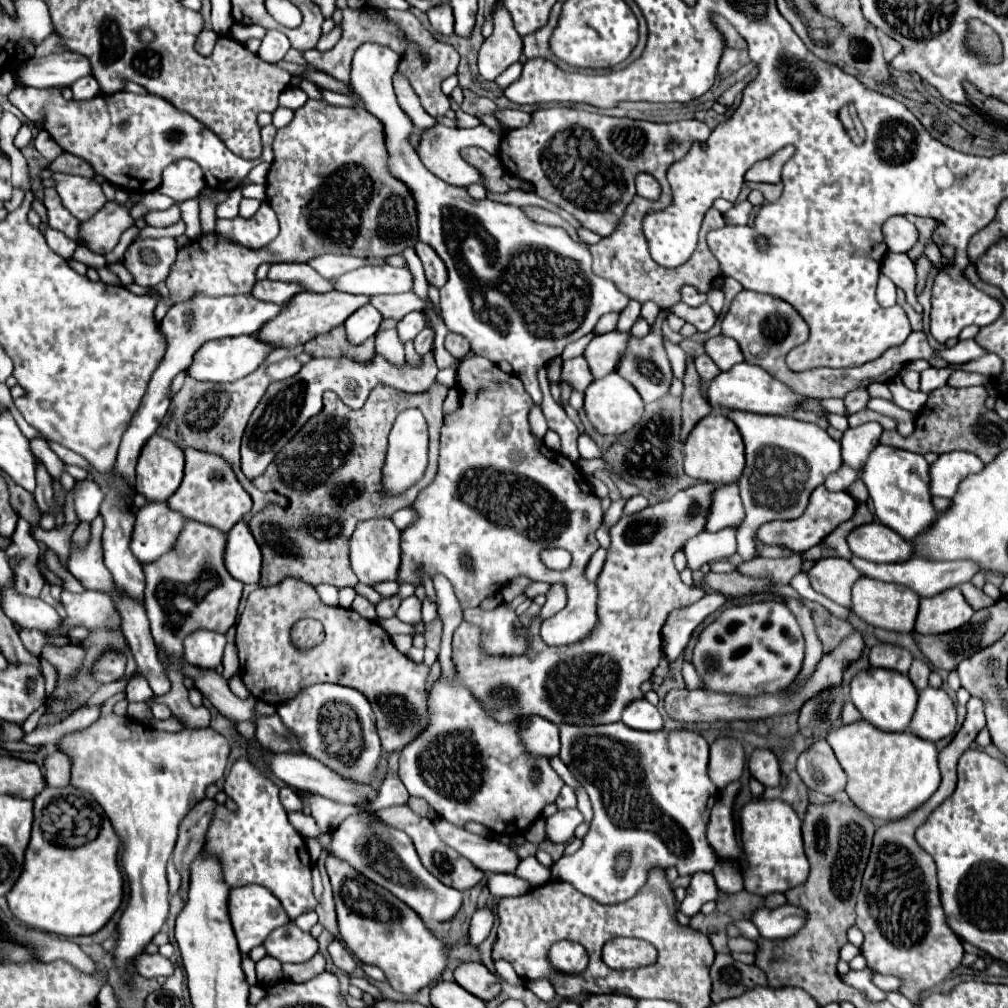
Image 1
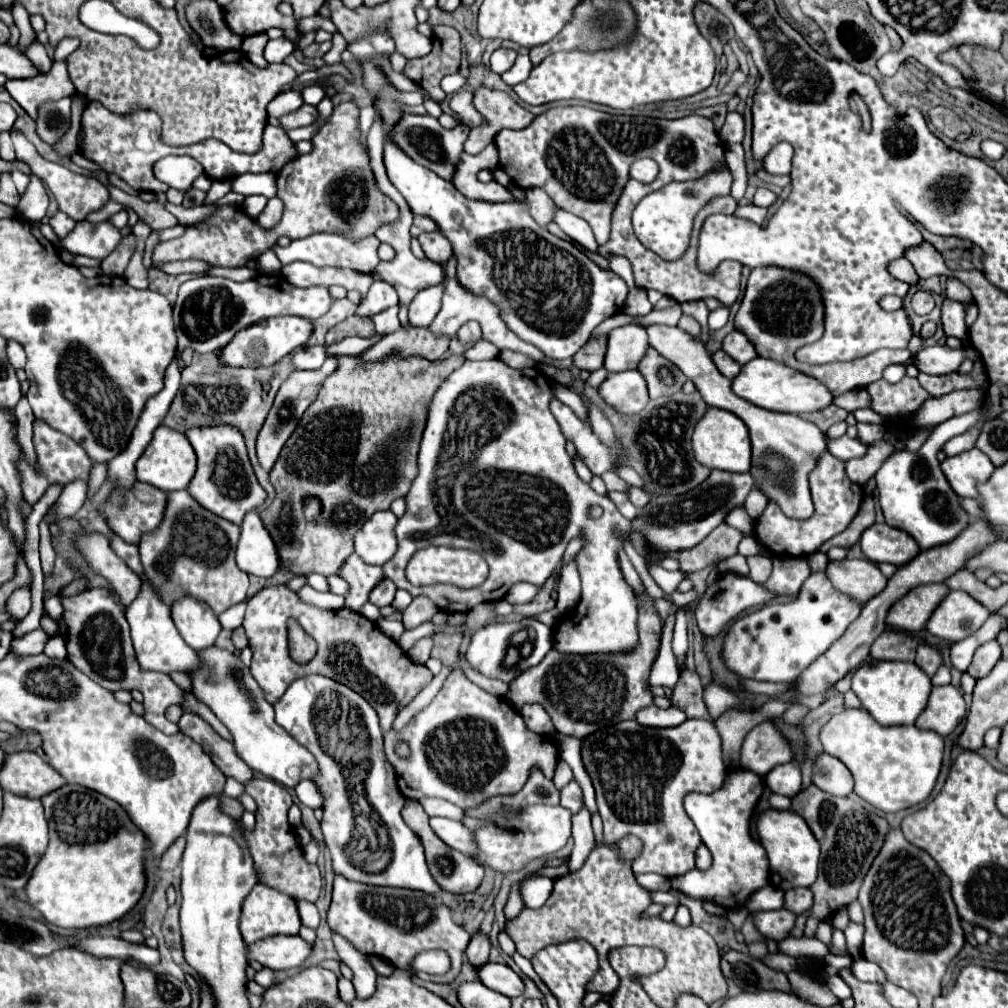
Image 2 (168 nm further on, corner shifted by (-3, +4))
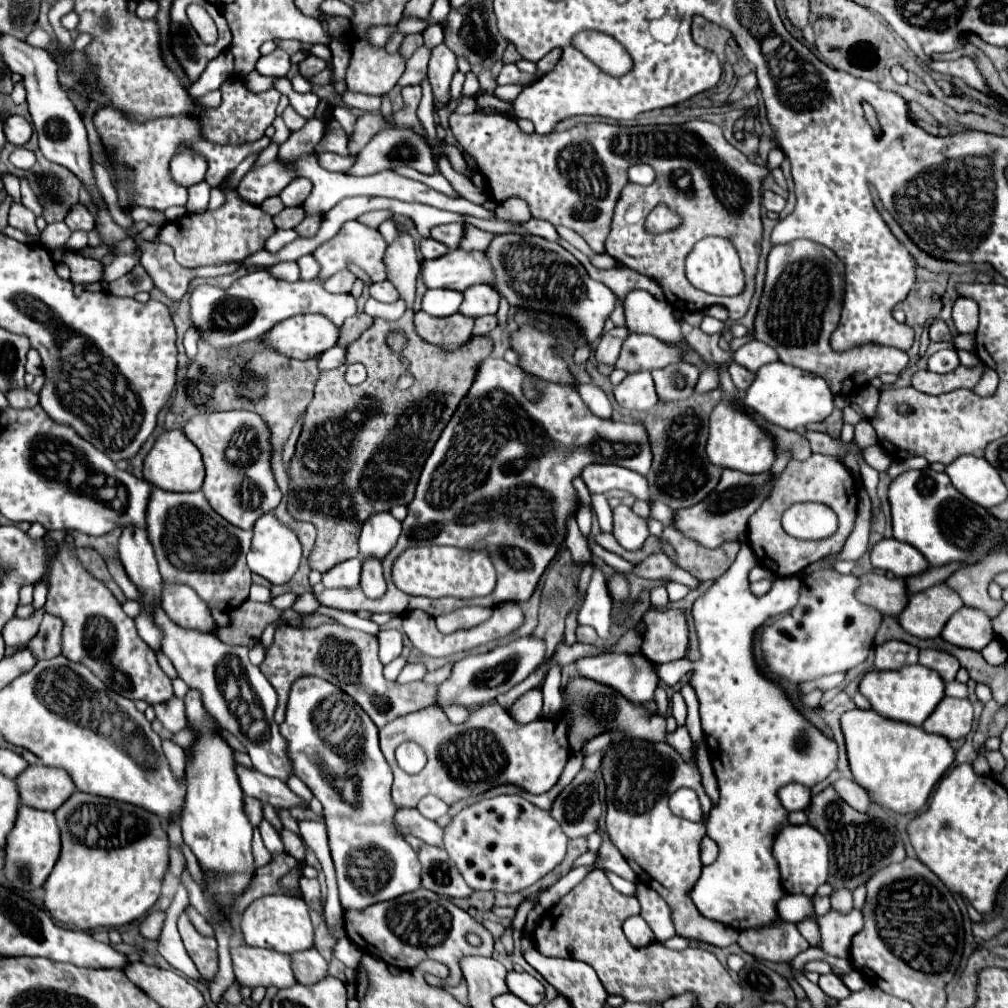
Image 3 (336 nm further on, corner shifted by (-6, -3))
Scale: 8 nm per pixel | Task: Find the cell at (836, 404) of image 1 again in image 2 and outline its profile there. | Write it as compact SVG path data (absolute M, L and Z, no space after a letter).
M754 358L746 366L742 366L740 376L732 380L732 390L742 396L744 400L764 408L764 410L774 410L774 412L788 412L788 414L804 414L804 412L816 412L824 410L826 406L832 404L832 394L830 390L816 378L806 376L802 372L796 372L794 368L772 360L772 358Z

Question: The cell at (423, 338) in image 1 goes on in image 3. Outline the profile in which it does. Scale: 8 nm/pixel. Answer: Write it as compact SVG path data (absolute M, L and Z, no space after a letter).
M487 285L467 287L467 291L463 291L463 303L459 305L459 313L471 319L477 319L483 315L497 315L499 299L501 297Z

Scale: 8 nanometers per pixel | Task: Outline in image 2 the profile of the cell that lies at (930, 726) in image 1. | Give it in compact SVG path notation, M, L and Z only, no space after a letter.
M934 686L928 698L928 706L918 716L916 726L924 730L938 732L940 736L948 736L960 720L966 716L966 702L954 686Z

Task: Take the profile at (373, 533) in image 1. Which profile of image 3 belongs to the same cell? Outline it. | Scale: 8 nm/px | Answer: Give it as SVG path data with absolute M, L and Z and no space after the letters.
M375 513L363 523L359 535L359 555L363 559L385 559L395 547L401 523L391 513Z

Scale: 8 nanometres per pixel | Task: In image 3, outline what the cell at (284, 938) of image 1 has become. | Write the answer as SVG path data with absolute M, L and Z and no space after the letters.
M239 945L239 947L231 949L231 957L233 957L235 977L241 985L247 985L247 987L275 985L277 989L283 989L283 987L291 987L297 981L293 969L291 969L291 955L283 955L283 953L277 953L271 949L255 949L255 947Z

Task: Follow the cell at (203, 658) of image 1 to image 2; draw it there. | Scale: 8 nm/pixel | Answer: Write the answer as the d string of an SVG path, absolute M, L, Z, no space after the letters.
M182 596L172 602L170 610L180 636L190 648L200 650L214 646L214 640L220 634L222 626L208 604L202 600L192 600L192 596Z

